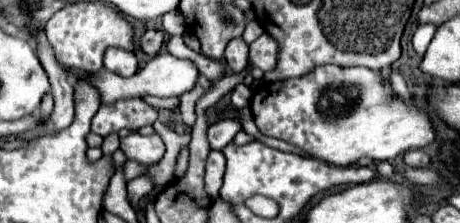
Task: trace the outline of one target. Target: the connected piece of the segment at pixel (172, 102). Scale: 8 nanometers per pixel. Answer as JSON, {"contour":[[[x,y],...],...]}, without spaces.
{"contour":[[[146,96],[143,100],[148,104],[152,104],[151,106],[155,108],[167,110],[174,110],[180,104],[179,98],[176,97],[158,98],[155,96]]]}

